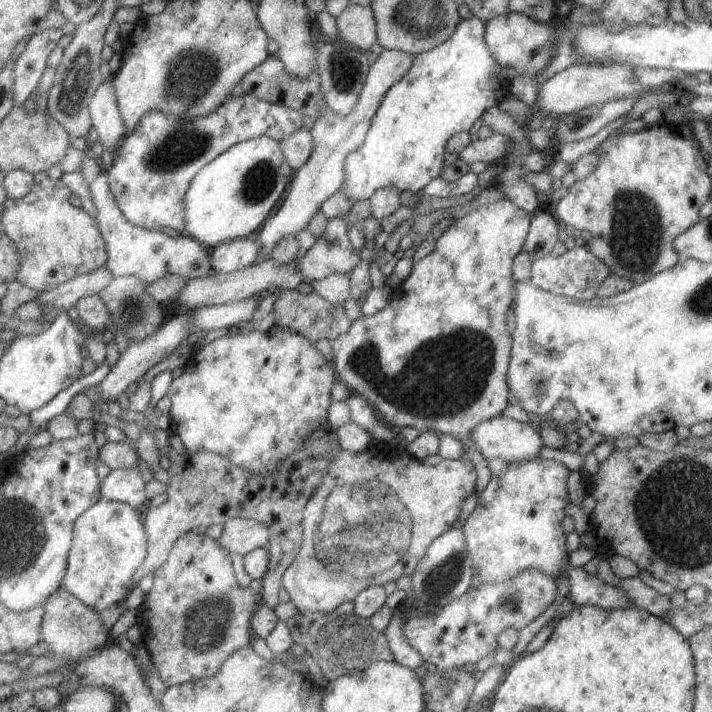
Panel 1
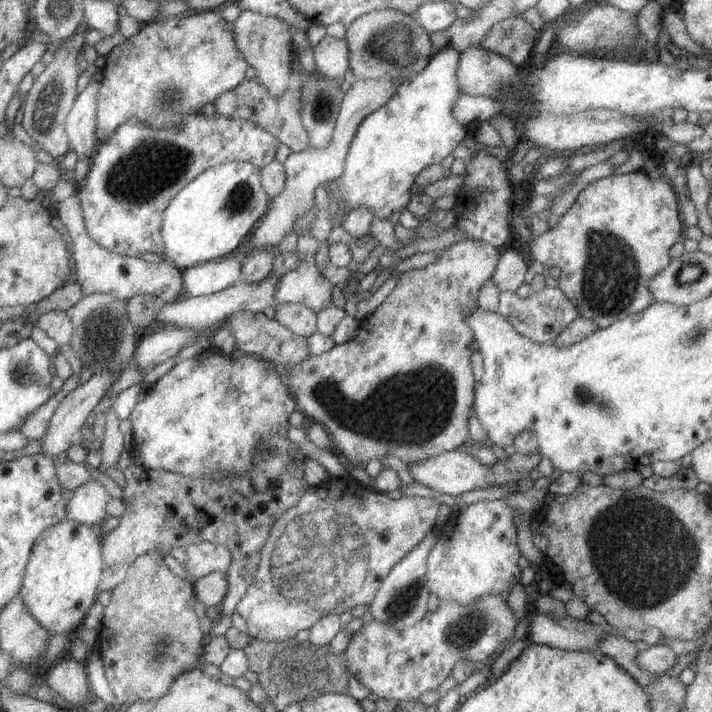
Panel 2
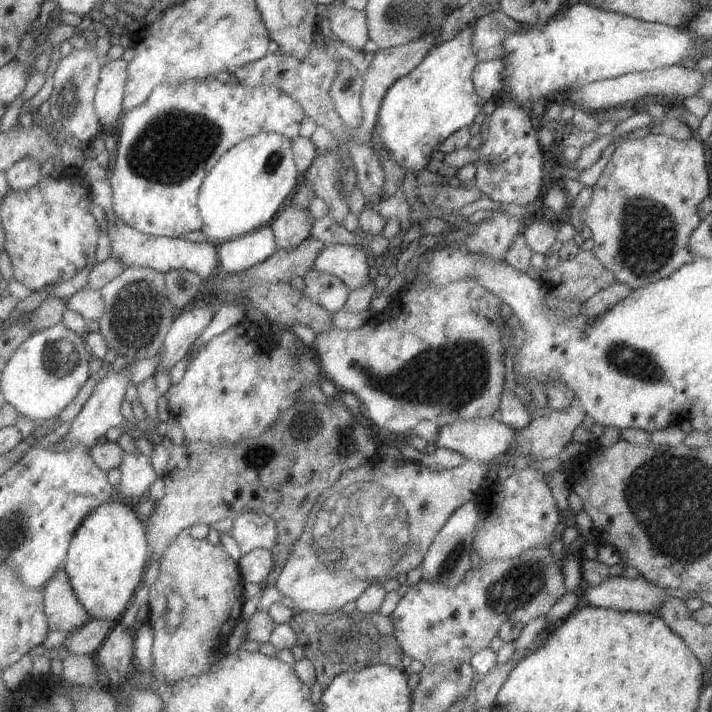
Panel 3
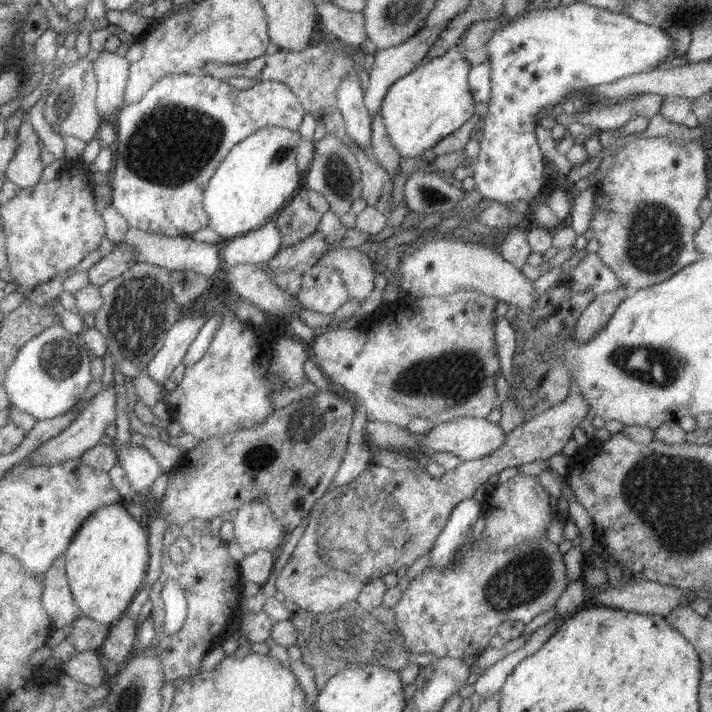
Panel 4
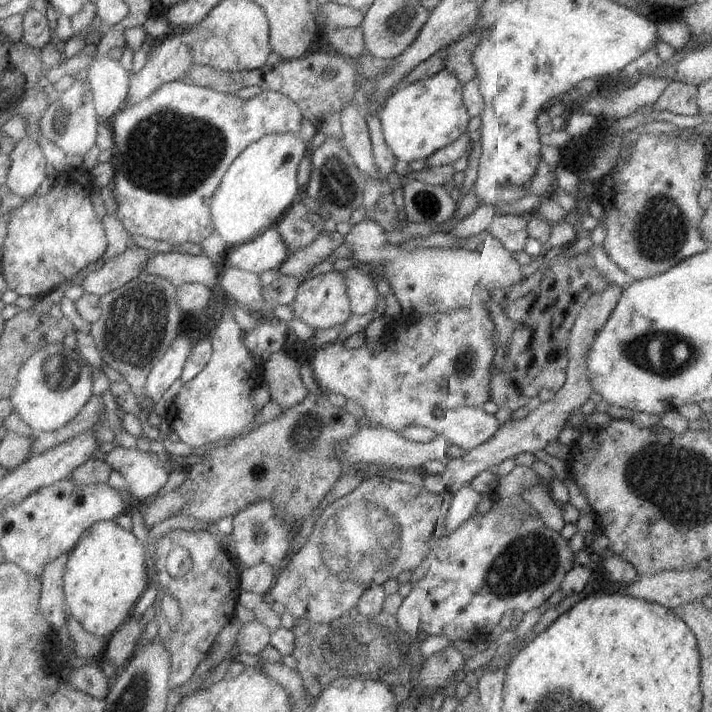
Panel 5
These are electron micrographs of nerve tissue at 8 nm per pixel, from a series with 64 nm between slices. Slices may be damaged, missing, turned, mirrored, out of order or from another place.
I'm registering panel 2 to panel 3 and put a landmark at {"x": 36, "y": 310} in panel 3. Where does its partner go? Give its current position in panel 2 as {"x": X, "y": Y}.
{"x": 2, "y": 327}

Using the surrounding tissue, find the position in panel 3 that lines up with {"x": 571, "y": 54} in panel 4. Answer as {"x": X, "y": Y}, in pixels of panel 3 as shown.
{"x": 571, "y": 54}

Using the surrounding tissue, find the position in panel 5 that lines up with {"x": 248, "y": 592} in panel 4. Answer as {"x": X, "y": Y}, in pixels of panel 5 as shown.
{"x": 247, "y": 603}

